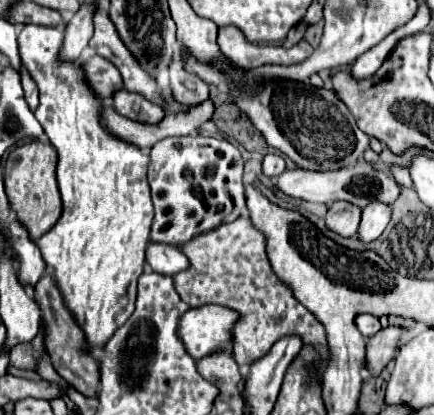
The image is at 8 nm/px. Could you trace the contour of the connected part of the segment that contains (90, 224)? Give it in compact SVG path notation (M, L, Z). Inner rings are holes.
M23 25L17 41L21 63L39 85L41 105L35 111L35 117L43 125L51 145L57 151L57 183L63 199L63 213L59 221L49 233L41 237L41 245L37 241L37 247L41 249L45 263L53 267L57 287L73 319L85 333L87 347L95 351L109 341L113 331L119 329L135 309L137 279L145 269L145 249L149 245L149 231L153 221L153 203L147 185L149 157L145 157L129 143L111 139L111 135L99 127L99 119L95 119L95 115L99 115L99 99L95 99L87 87L83 87L83 79L79 79L79 67L71 67L71 63L55 63L55 55L59 55L59 43L63 41L61 29Z

